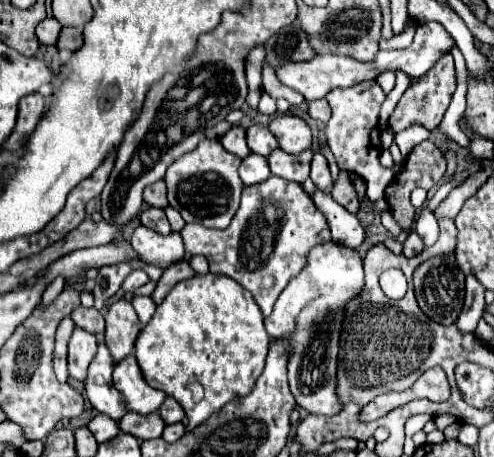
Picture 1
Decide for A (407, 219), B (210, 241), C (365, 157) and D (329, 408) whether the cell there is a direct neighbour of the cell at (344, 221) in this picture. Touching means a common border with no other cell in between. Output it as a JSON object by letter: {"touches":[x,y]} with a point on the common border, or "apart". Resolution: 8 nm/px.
{"A":"apart","B":{"touches":[323,215]},"C":"apart","D":{"touches":[343,244]}}

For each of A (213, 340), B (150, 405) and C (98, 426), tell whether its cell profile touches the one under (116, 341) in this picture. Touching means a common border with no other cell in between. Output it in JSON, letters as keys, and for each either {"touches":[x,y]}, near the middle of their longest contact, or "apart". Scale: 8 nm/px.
{"A":{"touches":[136,338]},"B":{"touches":[125,357]},"C":"apart"}

